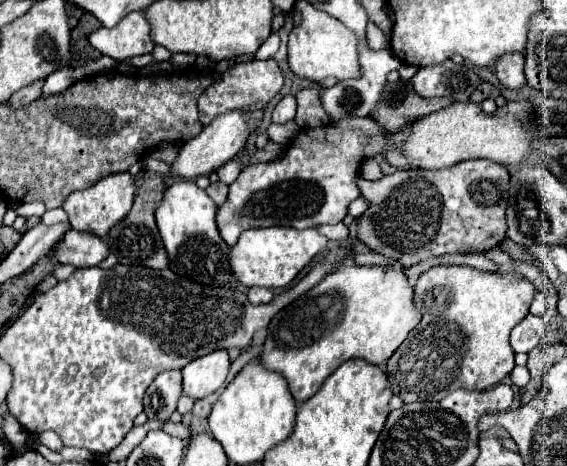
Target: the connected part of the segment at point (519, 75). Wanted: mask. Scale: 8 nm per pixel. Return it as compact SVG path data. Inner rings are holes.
M519 52L513 54L503 54L497 58L495 62L495 76L499 78L499 82L507 88L519 88L525 84L525 72L523 72L523 64L525 64L525 56Z

